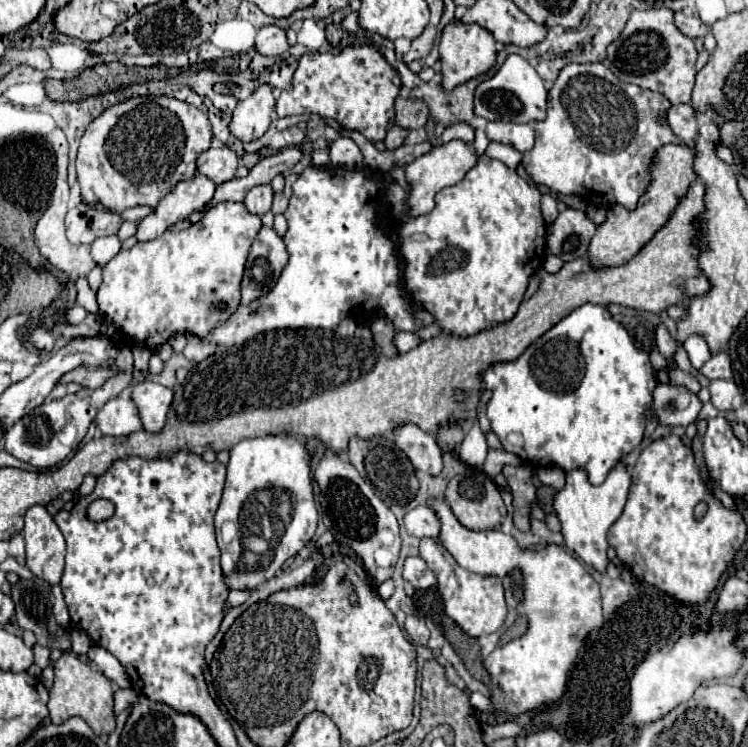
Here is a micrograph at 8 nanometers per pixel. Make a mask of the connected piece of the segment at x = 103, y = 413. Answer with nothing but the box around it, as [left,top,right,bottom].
[95,395,141,435]

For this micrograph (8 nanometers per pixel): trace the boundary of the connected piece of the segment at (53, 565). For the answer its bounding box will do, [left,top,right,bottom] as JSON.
[25,505,65,585]

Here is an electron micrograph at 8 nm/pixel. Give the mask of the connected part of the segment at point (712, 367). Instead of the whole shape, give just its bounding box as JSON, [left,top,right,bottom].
[699,353,731,379]

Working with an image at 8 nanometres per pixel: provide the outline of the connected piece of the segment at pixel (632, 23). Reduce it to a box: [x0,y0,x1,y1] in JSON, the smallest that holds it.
[603,7,697,105]

